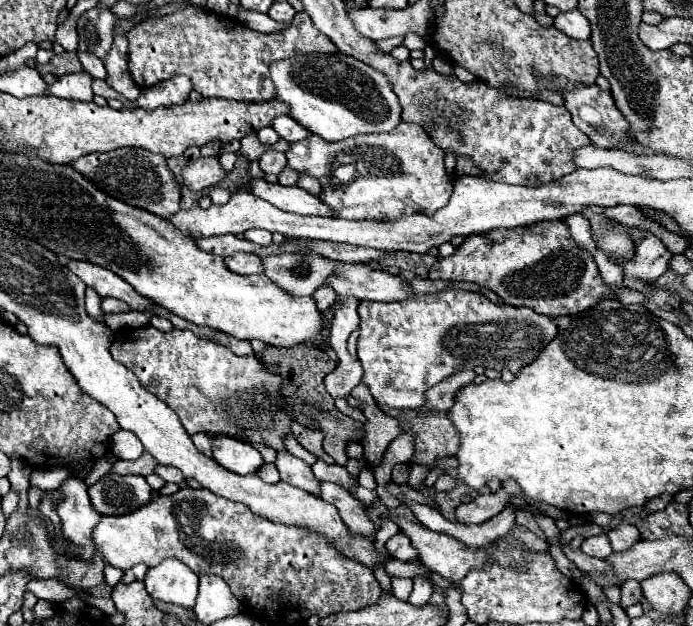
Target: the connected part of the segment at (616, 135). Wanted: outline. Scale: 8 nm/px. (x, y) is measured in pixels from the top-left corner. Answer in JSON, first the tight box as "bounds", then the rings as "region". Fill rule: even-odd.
{"bounds":[563,84,629,148],"region":[[[577,84],[577,88],[573,92],[563,92],[565,98],[565,106],[573,116],[573,122],[577,128],[581,128],[589,138],[593,146],[599,148],[617,148],[621,146],[621,142],[625,138],[629,138],[629,124],[625,124],[625,118],[621,116],[621,112],[617,110],[617,106],[613,104],[613,98],[609,92],[601,92],[595,84],[593,86],[583,86]]]}

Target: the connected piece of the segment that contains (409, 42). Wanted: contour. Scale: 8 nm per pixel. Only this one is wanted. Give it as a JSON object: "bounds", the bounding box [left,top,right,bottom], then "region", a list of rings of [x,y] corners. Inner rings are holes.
{"bounds":[403,33,426,51],"region":[[[408,33],[403,41],[403,45],[410,51],[412,50],[424,50],[426,46],[426,40],[416,33]]]}

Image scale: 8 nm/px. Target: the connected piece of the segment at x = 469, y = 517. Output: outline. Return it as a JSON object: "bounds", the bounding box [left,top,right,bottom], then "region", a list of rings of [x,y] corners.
{"bounds":[455,480,521,524],"region":[[[509,480],[503,482],[503,488],[497,494],[483,494],[461,504],[455,512],[455,520],[459,524],[483,524],[497,516],[511,496],[521,496],[521,492],[517,492],[517,484]]]}

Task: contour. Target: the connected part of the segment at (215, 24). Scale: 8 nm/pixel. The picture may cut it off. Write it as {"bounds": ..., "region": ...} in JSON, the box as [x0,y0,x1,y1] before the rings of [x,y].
{"bounds":[127,6,337,102],"region":[[[185,6],[169,16],[159,18],[147,18],[141,24],[135,24],[127,32],[129,40],[129,72],[137,86],[155,86],[161,80],[173,78],[177,74],[185,74],[193,80],[193,88],[201,92],[205,98],[227,98],[227,100],[239,100],[239,102],[267,102],[273,98],[273,82],[269,80],[269,64],[273,60],[289,58],[295,54],[311,54],[311,52],[337,52],[335,44],[327,40],[317,28],[313,28],[313,22],[305,12],[297,12],[293,18],[291,28],[273,32],[273,34],[261,34],[245,24],[237,22],[235,18],[229,18],[229,24],[225,16],[209,12],[205,8],[197,6]]]}

